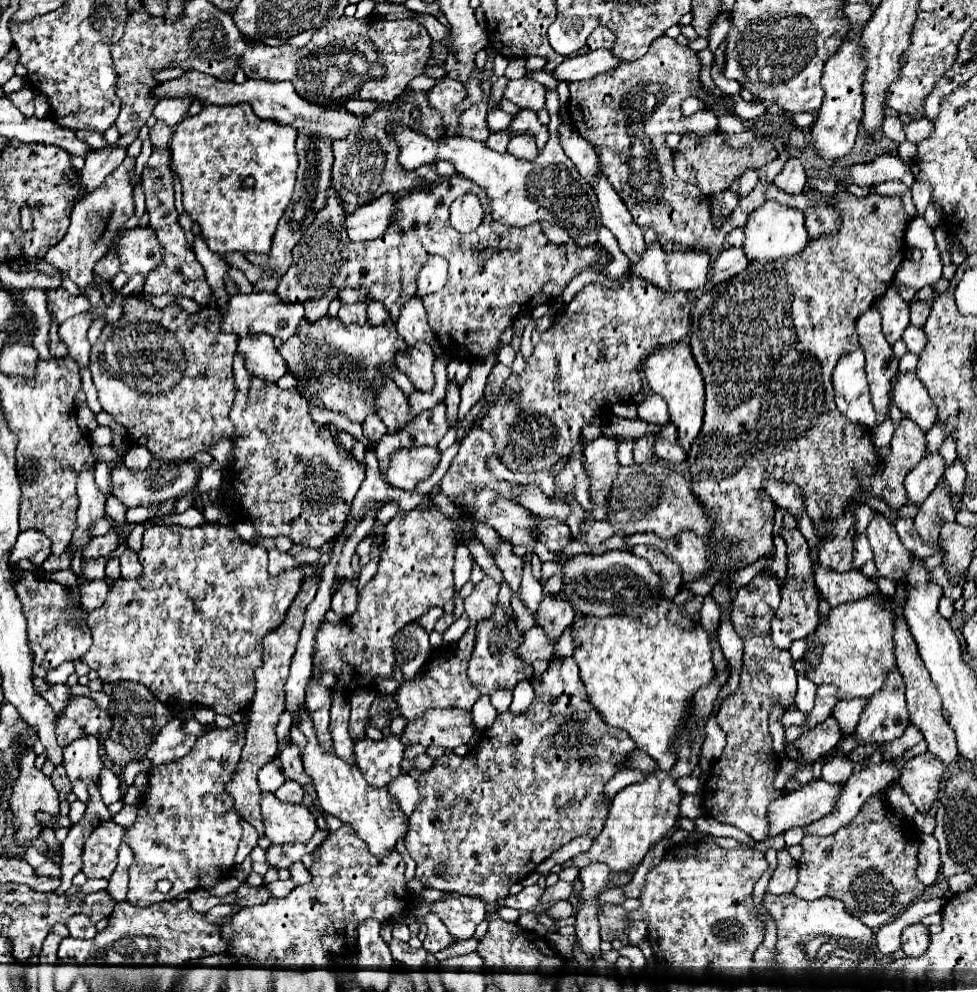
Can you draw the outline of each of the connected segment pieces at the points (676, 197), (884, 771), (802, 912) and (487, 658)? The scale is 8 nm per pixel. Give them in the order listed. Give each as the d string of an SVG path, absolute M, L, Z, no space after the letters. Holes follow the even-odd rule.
M666 35L660 36L640 59L624 62L622 68L604 72L588 82L570 82L568 110L572 126L594 144L602 174L610 180L640 228L652 228L662 244L676 242L682 250L704 248L716 256L726 250L726 236L734 228L744 226L748 214L766 202L766 188L772 182L760 180L748 196L740 198L734 212L716 226L710 214L710 198L696 186L676 178L672 150L666 146L664 134L672 132L672 128L682 128L680 104L691 96L690 84L698 80L698 72L696 52Z
M880 762L878 766L868 766L868 768L860 770L858 774L852 774L852 776L844 782L844 784L846 784L846 788L842 790L842 796L840 796L840 800L838 800L838 808L834 808L834 812L826 814L824 818L820 818L820 820L816 820L816 822L808 824L808 826L794 826L794 828L786 830L786 832L784 832L786 848L790 848L792 844L800 844L800 840L802 840L806 834L816 834L816 836L834 834L840 826L848 824L848 822L858 814L858 810L862 808L862 804L866 802L866 798L868 798L868 796L872 796L874 792L882 792L882 790L884 790L884 788L886 788L886 786L888 786L896 776L898 776L898 768L896 768L894 764L890 764L890 762Z
M766 892L764 904L766 904L768 912L776 918L776 924L778 924L778 942L776 942L778 964L784 970L860 970L860 968L864 968L866 960L870 960L874 956L874 944L870 942L872 930L868 926L864 926L858 918L848 914L844 904L834 898L820 898L820 900L808 902L794 894L774 896L774 894ZM822 944L826 944L826 954L818 954Z
M496 604L492 616L478 622L476 646L474 646L472 658L468 662L468 676L474 682L474 686L480 690L480 694L492 694L502 688L514 690L514 686L520 680L530 680L534 676L532 664L524 662L518 656L516 648L520 648L522 640L524 640L524 634L518 630L516 620L508 620L508 616L500 604Z

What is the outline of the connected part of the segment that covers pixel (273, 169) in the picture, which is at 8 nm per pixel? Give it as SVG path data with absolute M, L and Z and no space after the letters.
M234 104L234 106L204 106L200 114L186 116L176 128L172 136L172 166L180 176L182 184L182 202L184 210L192 218L192 222L200 224L202 236L210 250L218 254L228 252L258 252L266 254L270 250L270 240L276 232L278 220L286 204L292 198L296 184L296 142L294 128L286 128L282 124L274 124L272 120L262 120L254 116L250 104Z

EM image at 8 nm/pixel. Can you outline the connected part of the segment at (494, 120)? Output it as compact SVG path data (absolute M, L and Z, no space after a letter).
M488 98L488 122L490 122L490 130L496 132L496 130L506 130L506 124L510 124L510 114L506 114L500 106L492 104L492 100Z

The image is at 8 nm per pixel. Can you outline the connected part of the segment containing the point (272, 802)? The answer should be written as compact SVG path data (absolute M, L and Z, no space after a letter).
M262 794L262 822L272 844L304 842L318 830L314 814L306 806L280 802L274 794Z

